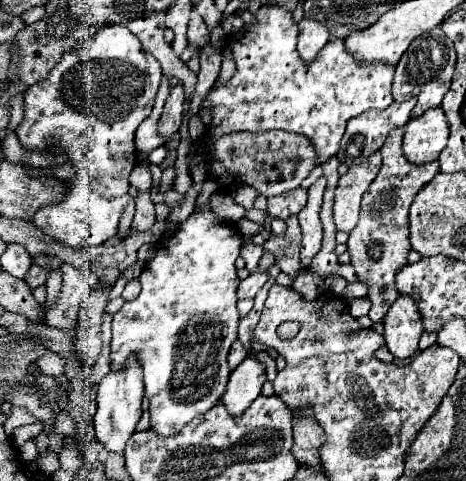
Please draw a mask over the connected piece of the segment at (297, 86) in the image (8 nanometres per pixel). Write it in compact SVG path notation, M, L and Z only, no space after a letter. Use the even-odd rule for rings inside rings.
M267 2L255 12L253 24L245 24L237 34L233 34L225 40L225 48L231 52L231 58L235 60L237 70L229 82L213 86L209 90L207 98L201 102L201 108L211 110L211 122L205 126L205 132L199 142L199 150L207 152L207 154L205 154L205 158L199 158L195 162L195 164L203 164L207 178L217 182L219 192L229 192L231 188L237 186L237 180L223 168L223 164L219 160L215 160L209 154L213 150L211 144L217 136L231 134L231 132L267 132L267 130L297 132L297 134L309 138L309 142L315 146L315 152L317 152L317 164L323 164L337 154L345 126L353 116L357 116L365 110L371 110L371 108L385 110L393 102L391 80L395 74L395 66L381 64L381 62L359 62L345 48L345 40L337 38L337 36L331 36L331 40L315 56L315 60L307 64L301 60L301 56L297 52L297 36L299 36L299 26L293 20L293 12Z

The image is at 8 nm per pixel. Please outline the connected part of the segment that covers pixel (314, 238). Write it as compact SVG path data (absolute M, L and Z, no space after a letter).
M321 176L309 190L309 202L307 206L301 210L299 214L299 224L301 224L301 232L303 232L303 240L301 240L301 264L305 268L311 266L313 258L317 256L317 252L321 250L321 236L323 236L323 228L321 228L321 220L319 220L319 210L321 210L321 198L325 192L325 178Z

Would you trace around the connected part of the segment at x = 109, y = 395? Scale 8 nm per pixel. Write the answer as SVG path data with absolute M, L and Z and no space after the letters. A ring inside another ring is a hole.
M127 362L127 370L123 372L109 372L101 384L99 384L99 410L95 416L95 434L97 440L109 450L109 452L123 452L127 440L135 434L137 422L143 414L141 402L143 402L143 370L135 366L135 362Z

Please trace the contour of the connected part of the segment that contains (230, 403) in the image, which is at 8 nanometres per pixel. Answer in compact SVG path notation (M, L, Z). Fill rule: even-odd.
M249 354L233 372L223 394L223 402L229 414L243 414L243 410L261 394L263 382L267 380L265 366Z

